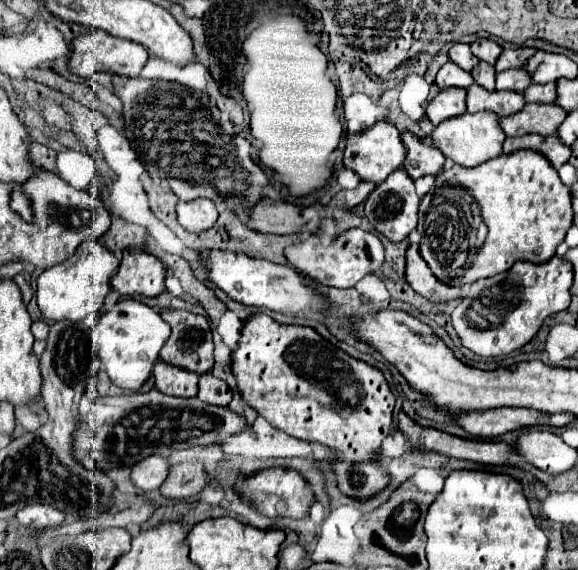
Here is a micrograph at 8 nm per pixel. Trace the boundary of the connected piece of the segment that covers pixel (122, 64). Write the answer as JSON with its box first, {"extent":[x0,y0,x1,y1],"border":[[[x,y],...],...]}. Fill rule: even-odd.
{"extent":[69,28,147,78],"border":[[[87,28],[85,34],[73,38],[71,42],[71,54],[69,54],[69,70],[81,78],[93,78],[97,72],[109,72],[109,74],[119,74],[127,78],[137,78],[141,68],[147,62],[147,48],[137,46],[135,42],[127,42],[125,38],[115,38],[107,34],[105,30],[95,30]]]}

